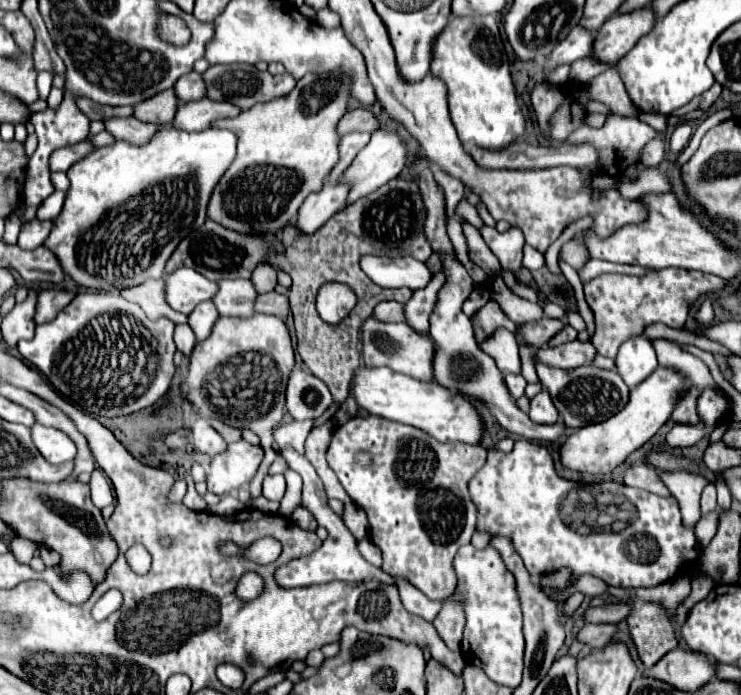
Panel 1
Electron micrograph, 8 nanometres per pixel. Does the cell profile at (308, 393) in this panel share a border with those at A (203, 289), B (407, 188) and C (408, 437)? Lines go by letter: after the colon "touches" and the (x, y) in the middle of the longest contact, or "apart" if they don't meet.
A: apart
B: touches (322, 382)
C: apart

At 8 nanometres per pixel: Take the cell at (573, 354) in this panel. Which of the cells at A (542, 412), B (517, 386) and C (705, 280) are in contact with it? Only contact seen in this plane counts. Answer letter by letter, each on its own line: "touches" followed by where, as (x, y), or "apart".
A: apart
B: apart
C: touches (594, 348)

